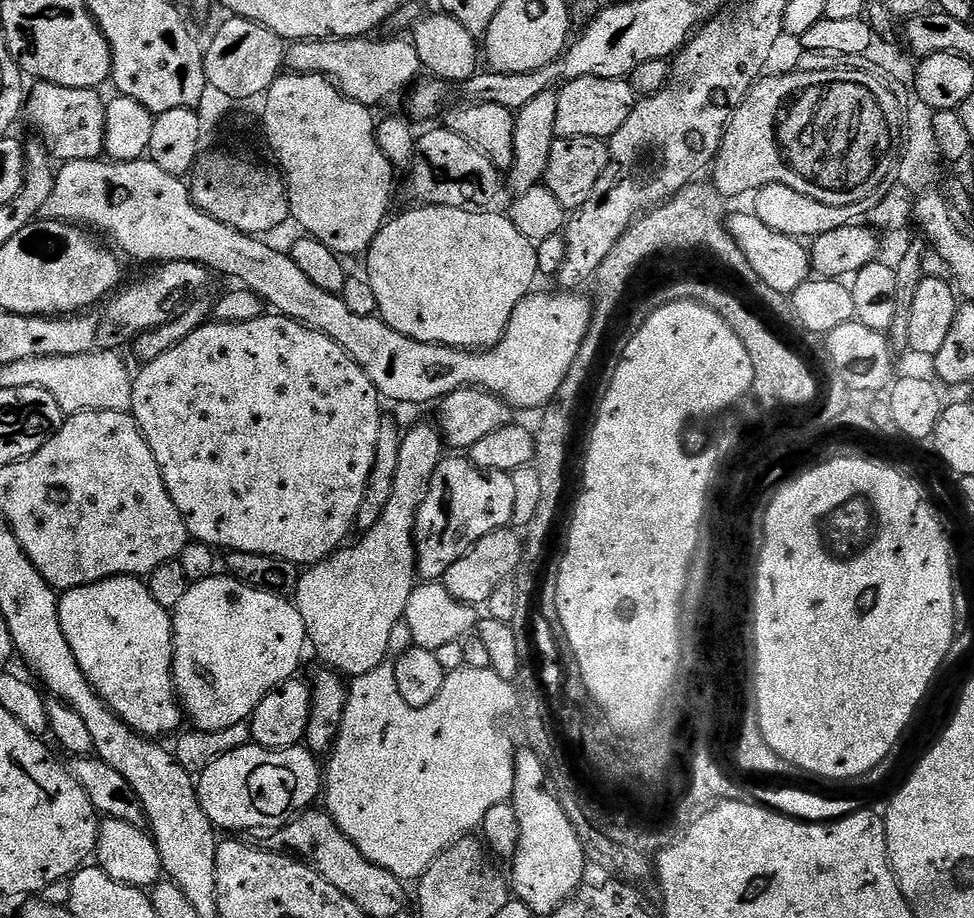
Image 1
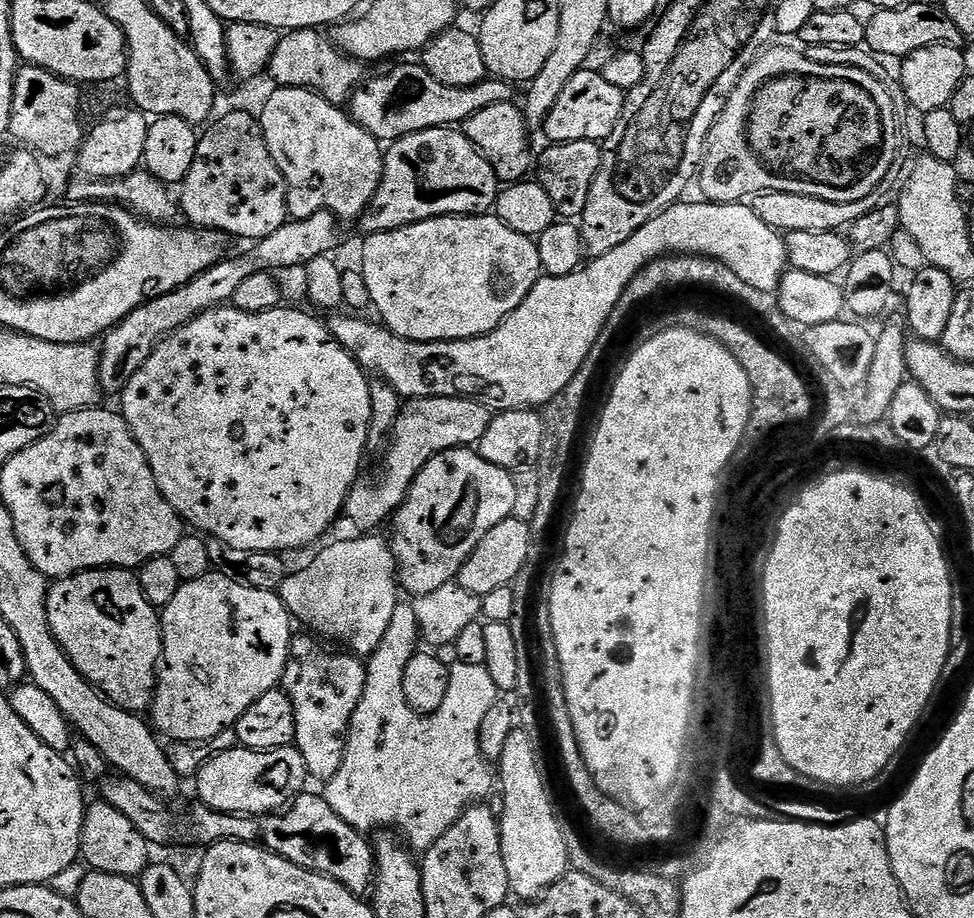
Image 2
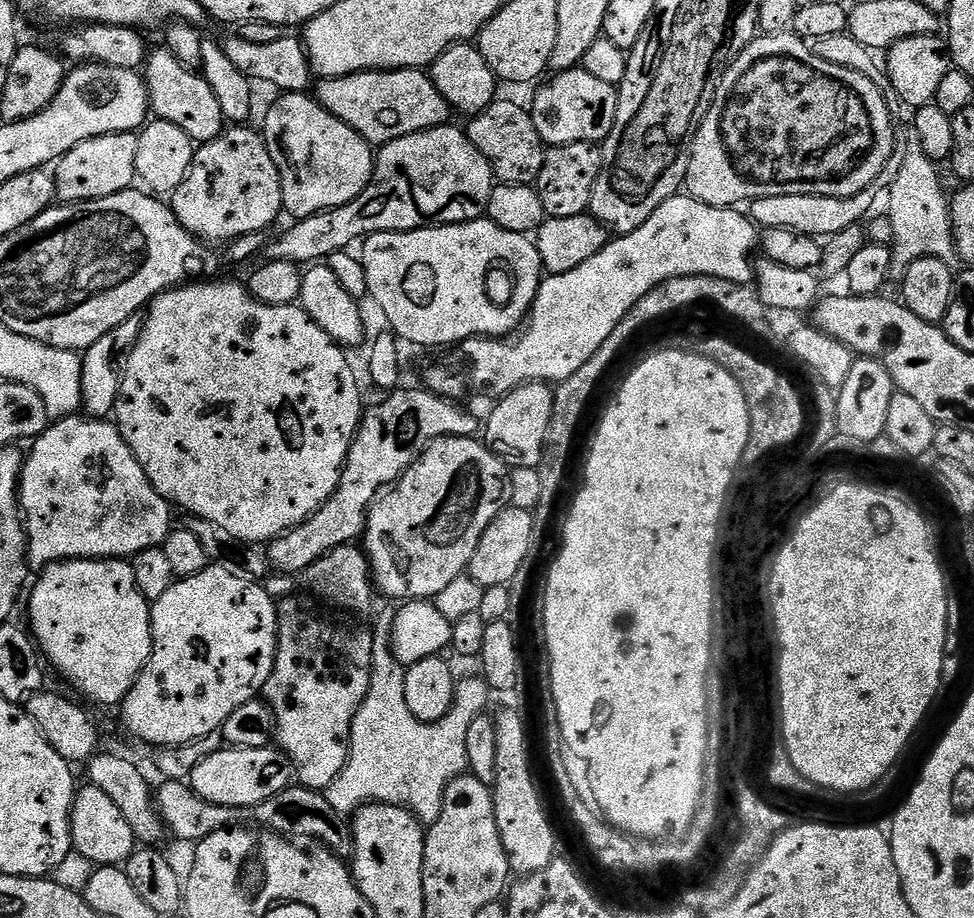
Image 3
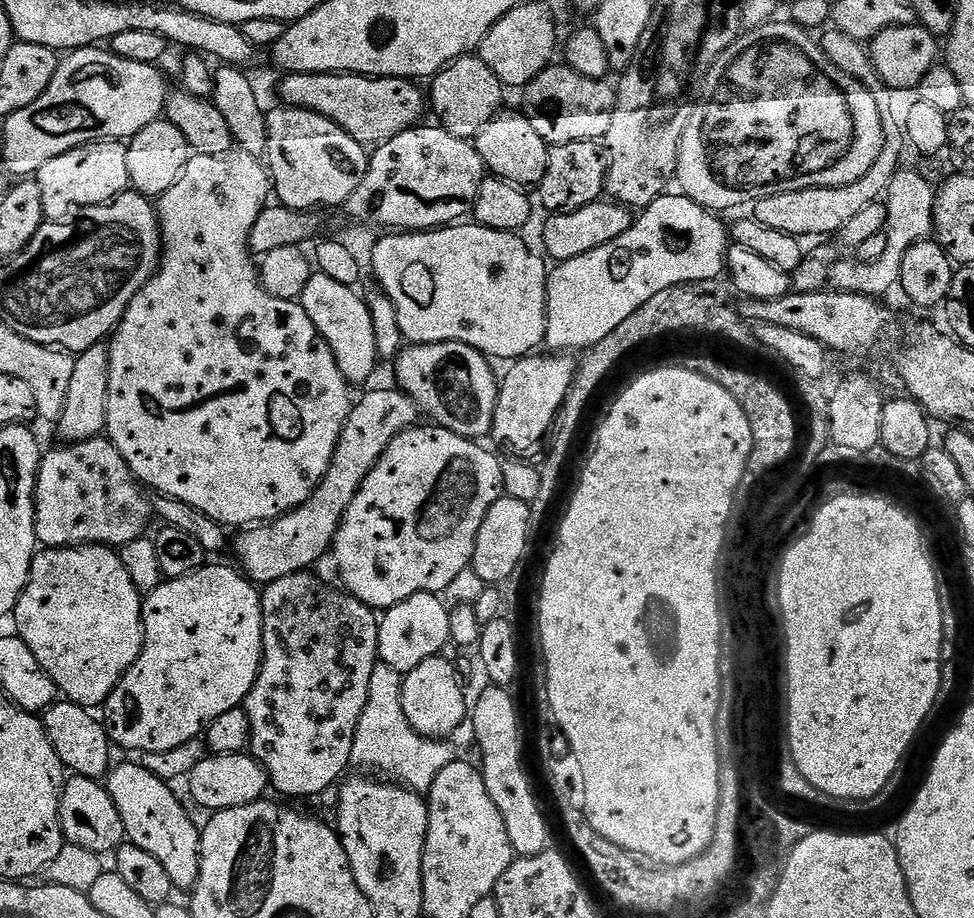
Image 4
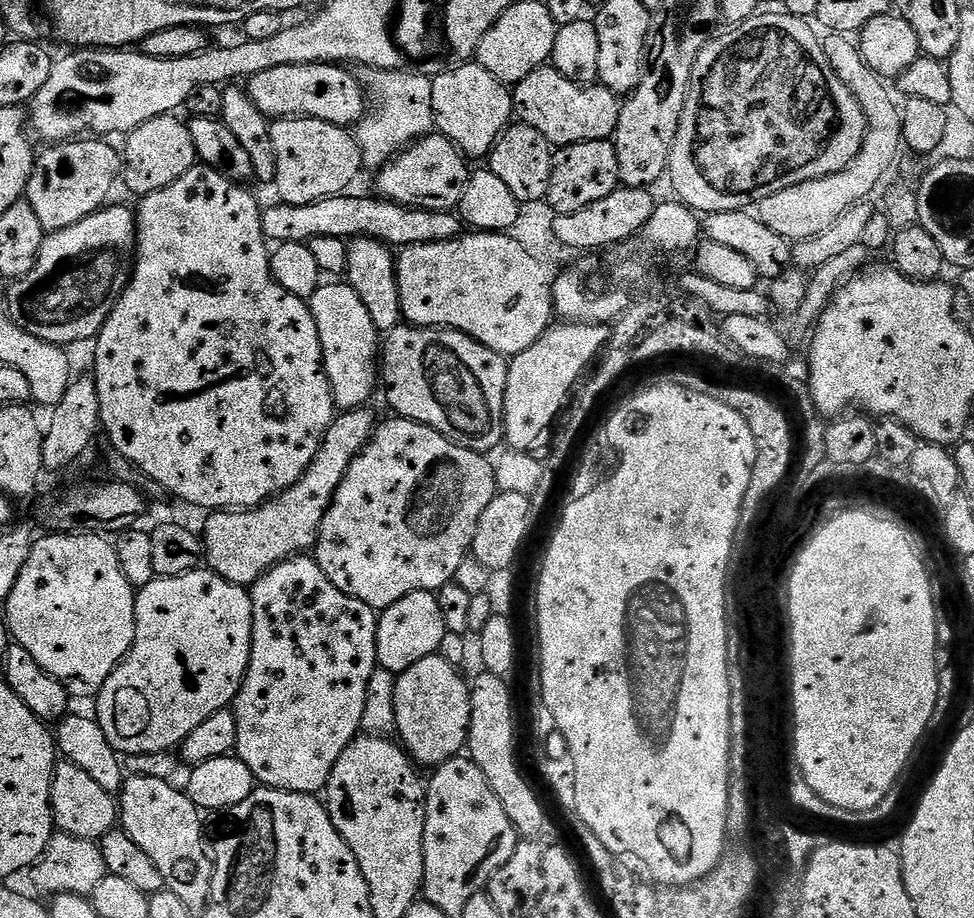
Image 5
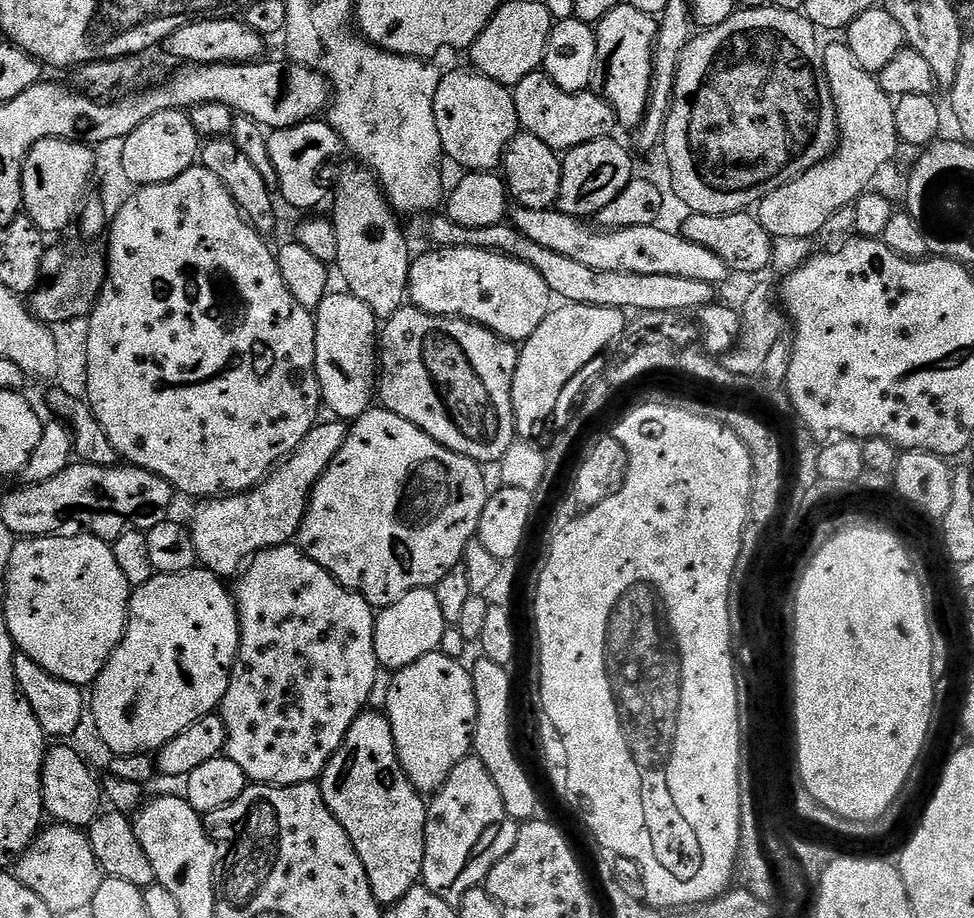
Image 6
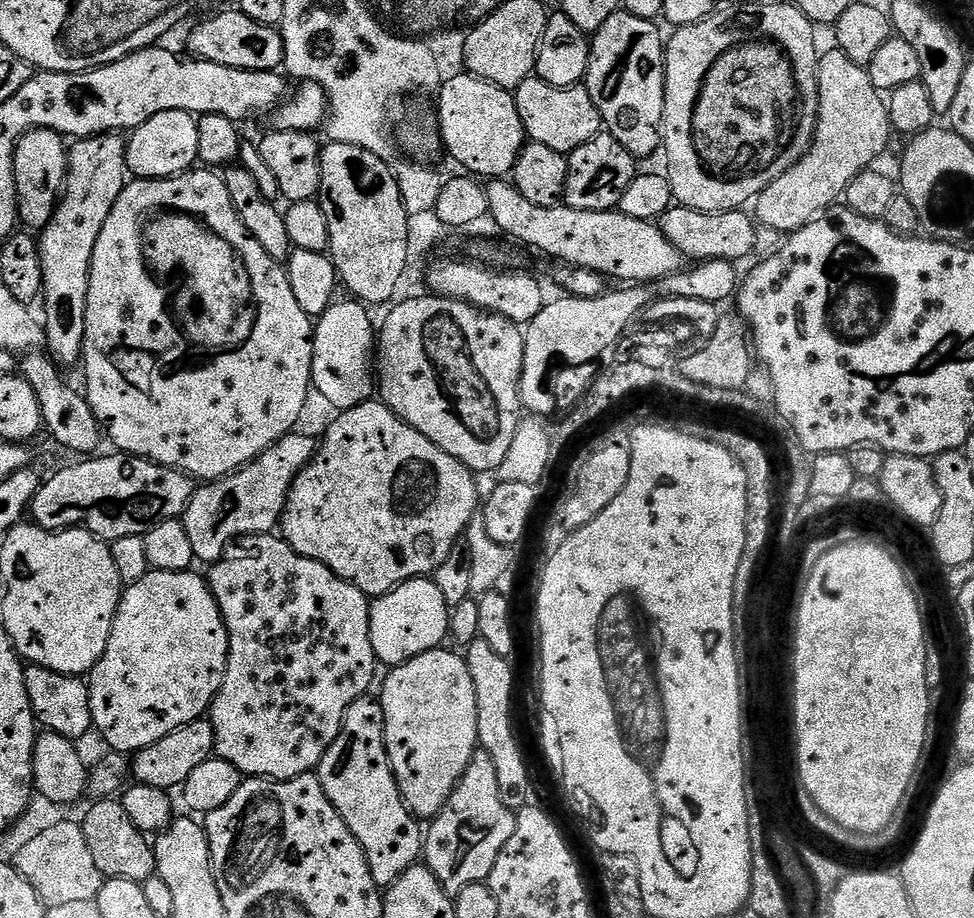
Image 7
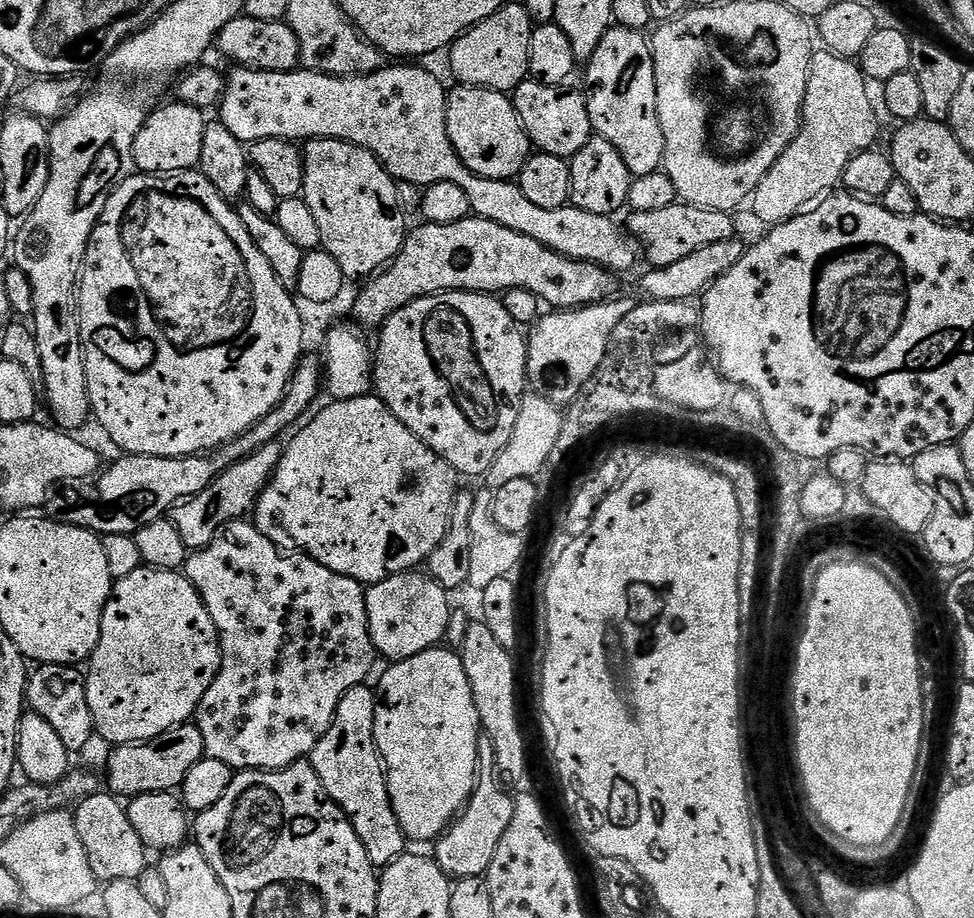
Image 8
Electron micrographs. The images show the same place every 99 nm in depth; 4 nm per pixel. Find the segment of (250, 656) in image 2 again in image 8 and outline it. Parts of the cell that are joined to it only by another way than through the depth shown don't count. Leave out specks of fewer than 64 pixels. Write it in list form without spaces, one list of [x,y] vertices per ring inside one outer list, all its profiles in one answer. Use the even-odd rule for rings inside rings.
[[[142,566],[134,570],[134,574],[126,574],[126,578],[115,581],[112,585],[112,597],[106,602],[106,610],[102,614],[102,630],[100,641],[94,650],[91,660],[86,664],[86,702],[90,702],[90,714],[92,715],[92,726],[97,737],[109,740],[109,745],[119,746],[122,744],[143,744],[151,742],[171,732],[172,729],[189,723],[196,715],[196,707],[202,702],[206,690],[214,682],[214,678],[220,669],[220,635],[214,626],[214,618],[210,618],[210,610],[202,602],[198,590],[188,581],[188,577],[179,571],[167,572],[157,568]]]

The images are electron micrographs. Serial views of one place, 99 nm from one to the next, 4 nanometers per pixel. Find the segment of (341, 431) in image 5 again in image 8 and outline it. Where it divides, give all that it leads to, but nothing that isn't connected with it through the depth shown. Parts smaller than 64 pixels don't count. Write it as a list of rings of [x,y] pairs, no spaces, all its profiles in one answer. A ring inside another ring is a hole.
[[[279,443],[263,444],[247,460],[240,460],[226,469],[214,482],[210,482],[210,486],[206,486],[202,494],[190,497],[172,509],[172,524],[178,530],[178,534],[182,534],[182,542],[186,542],[189,550],[205,548],[221,529],[233,520],[245,519],[255,509],[256,499],[276,473],[281,455],[282,448]]]

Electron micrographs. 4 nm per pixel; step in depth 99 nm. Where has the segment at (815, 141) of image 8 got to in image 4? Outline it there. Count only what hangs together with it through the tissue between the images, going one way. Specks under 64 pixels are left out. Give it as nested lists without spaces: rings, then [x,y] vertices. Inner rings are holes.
[[[835,26],[821,31],[818,43],[822,54],[835,68],[842,70],[850,78],[860,80],[869,90],[876,93],[878,110],[882,118],[882,130],[884,131],[884,145],[882,154],[878,154],[878,162],[858,178],[858,182],[850,182],[850,186],[838,186],[837,188],[811,188],[810,190],[798,190],[787,192],[777,196],[767,196],[757,200],[754,205],[754,219],[762,222],[762,226],[770,226],[770,230],[782,230],[782,234],[790,234],[797,238],[804,236],[820,236],[816,238],[828,238],[831,234],[839,234],[860,211],[866,210],[866,206],[877,203],[885,195],[890,180],[897,171],[902,168],[900,159],[906,149],[906,137],[901,121],[892,113],[892,100],[878,74],[874,70],[869,49],[863,43],[846,34],[842,34]]]

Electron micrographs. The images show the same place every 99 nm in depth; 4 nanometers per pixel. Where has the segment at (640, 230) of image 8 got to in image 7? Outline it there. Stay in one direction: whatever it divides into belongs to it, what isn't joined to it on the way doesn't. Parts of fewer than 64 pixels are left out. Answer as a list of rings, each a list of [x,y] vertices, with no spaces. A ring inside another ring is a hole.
[[[673,206],[658,223],[668,241],[689,261],[731,260],[741,262],[756,250],[757,221],[747,211],[699,212],[693,208]]]

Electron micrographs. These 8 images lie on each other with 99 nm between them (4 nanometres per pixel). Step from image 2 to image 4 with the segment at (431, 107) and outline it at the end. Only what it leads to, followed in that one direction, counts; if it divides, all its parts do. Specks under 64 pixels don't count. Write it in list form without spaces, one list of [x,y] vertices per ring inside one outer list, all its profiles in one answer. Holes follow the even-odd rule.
[[[294,72],[283,77],[280,96],[289,108],[305,108],[330,118],[350,138],[365,146],[379,146],[417,127],[426,112],[426,96],[410,80],[393,76],[353,76],[350,72]]]

